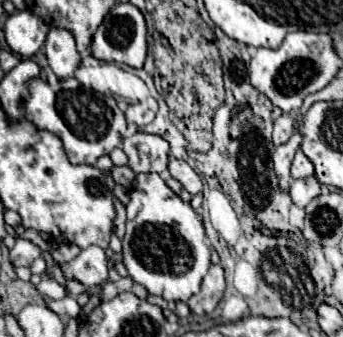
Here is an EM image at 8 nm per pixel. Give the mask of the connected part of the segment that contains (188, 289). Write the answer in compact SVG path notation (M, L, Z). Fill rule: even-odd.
M139 174L131 186L131 202L127 204L127 234L123 238L123 262L127 266L129 276L141 286L145 286L149 294L157 294L165 298L167 302L179 302L179 300L187 302L189 296L201 290L201 280L211 266L209 256L211 254L209 254L203 222L197 216L197 212L191 208L191 204L183 202L177 194L173 194L171 188L161 180L159 174ZM147 204L157 206L157 212L165 212L167 214L165 222L137 222L137 214Z

